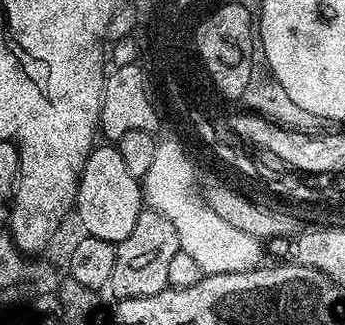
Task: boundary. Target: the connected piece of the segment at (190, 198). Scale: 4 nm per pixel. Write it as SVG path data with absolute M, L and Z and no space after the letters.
M160 140L155 147L153 155L153 163L149 166L149 171L145 171L145 175L141 179L141 188L143 191L144 202L150 208L156 209L161 215L165 215L169 219L169 223L173 223L173 227L177 227L177 239L181 252L185 255L193 255L193 260L201 267L204 275L212 273L240 273L246 269L256 268L260 264L259 247L261 241L253 235L245 234L244 231L239 231L232 225L223 224L219 217L207 208L200 204L192 191L191 174L192 166L188 165L191 157L188 156L188 150L182 145L179 146L175 141Z

